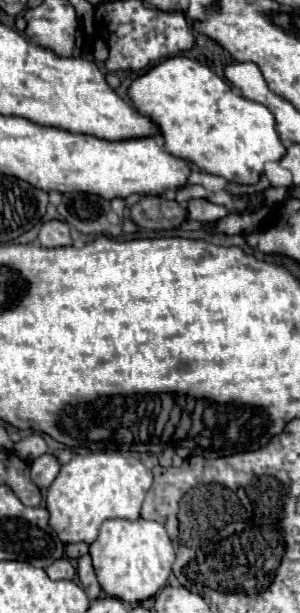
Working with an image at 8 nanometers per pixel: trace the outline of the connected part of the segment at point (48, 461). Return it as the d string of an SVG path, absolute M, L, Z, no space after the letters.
M44 454L32 462L30 478L40 490L46 490L52 484L52 480L58 476L58 472L60 472L58 460L52 454Z

